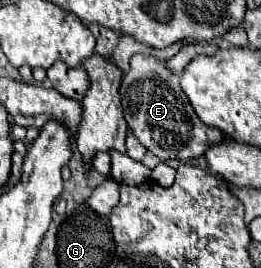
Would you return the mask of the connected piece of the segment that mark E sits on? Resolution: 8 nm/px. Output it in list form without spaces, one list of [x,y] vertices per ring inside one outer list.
[[[135,54],[131,56],[129,66],[131,68],[123,76],[119,88],[125,120],[129,130],[151,154],[169,162],[189,162],[191,158],[203,156],[207,148],[225,140],[223,132],[199,120],[187,94],[179,86],[179,74],[171,72],[165,62],[147,54]]]

